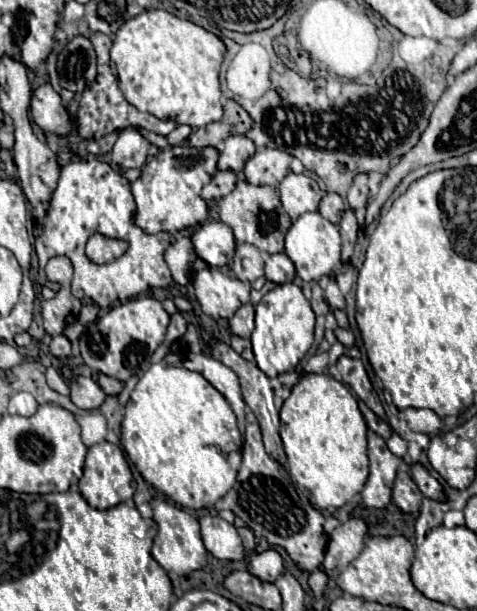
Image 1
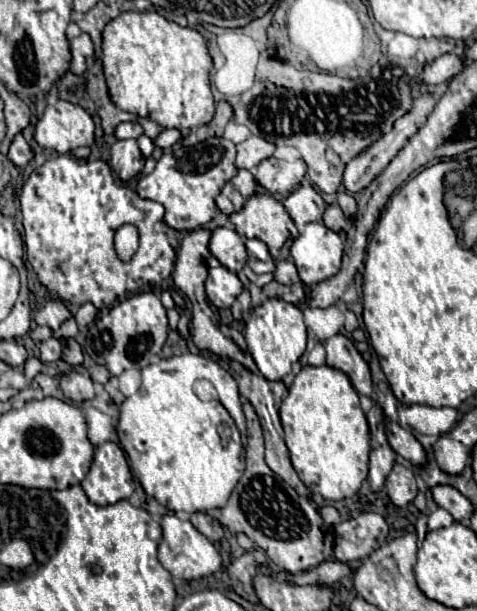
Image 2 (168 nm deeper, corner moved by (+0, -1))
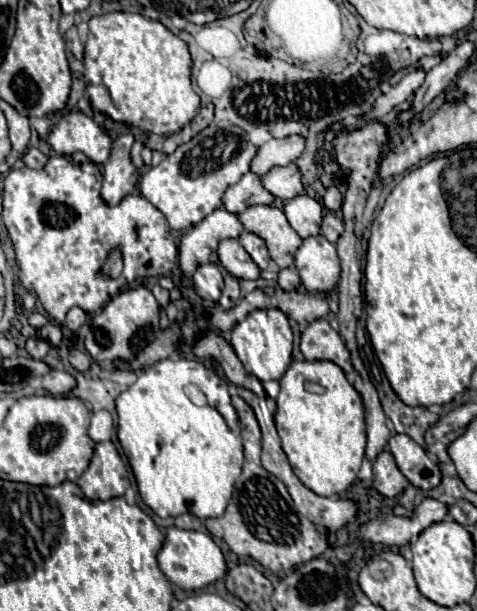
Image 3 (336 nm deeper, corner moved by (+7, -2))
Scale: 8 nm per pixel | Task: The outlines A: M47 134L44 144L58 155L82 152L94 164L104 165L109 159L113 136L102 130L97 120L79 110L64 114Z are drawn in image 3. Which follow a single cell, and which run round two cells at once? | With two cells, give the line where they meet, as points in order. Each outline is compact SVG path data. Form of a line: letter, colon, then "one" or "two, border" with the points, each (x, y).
A: one

